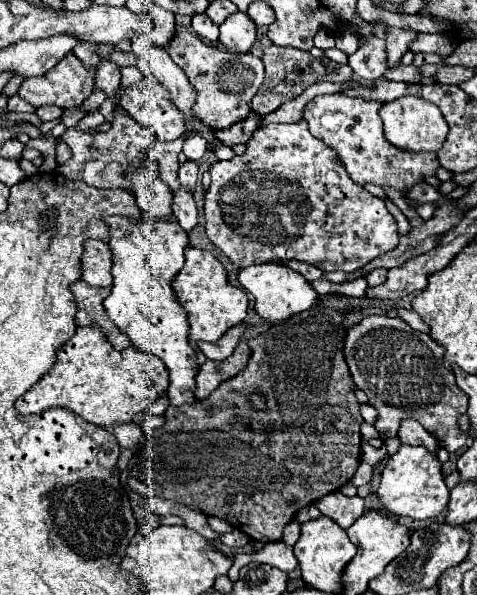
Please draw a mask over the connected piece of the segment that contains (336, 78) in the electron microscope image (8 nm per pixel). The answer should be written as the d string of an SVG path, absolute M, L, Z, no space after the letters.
M276 44L268 46L264 50L264 56L262 56L262 62L266 66L266 78L262 82L262 88L256 92L254 100L252 100L252 110L258 112L258 114L270 114L274 112L280 104L296 98L298 94L302 94L308 86L312 86L314 82L320 82L320 80L330 80L330 82L346 82L354 76L352 68L348 64L336 64L334 62L334 70L328 70L330 68L330 60L326 58L314 58L310 52L302 52L298 48L280 48Z

